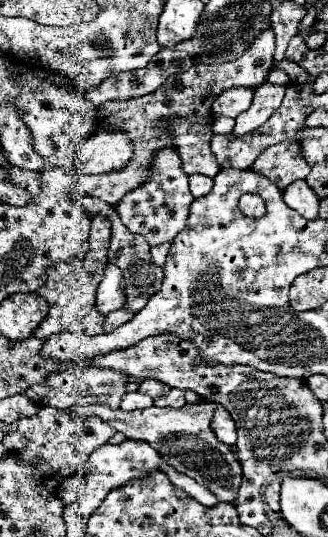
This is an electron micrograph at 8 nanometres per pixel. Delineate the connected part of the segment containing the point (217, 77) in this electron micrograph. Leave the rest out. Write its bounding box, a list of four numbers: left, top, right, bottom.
[87,29,275,205]

